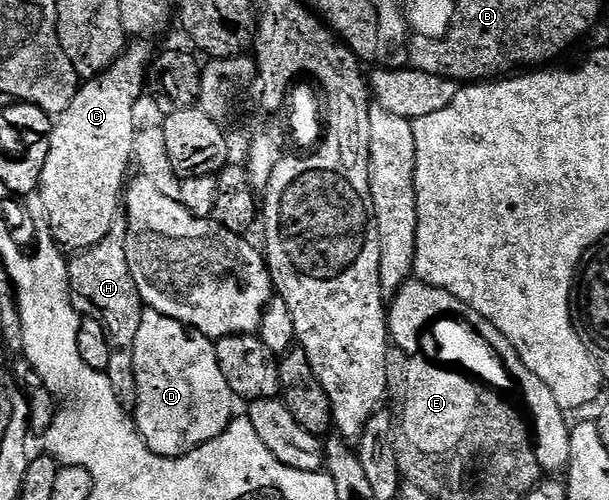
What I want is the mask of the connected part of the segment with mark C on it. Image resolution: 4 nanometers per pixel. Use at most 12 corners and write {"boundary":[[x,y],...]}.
{"boundary":[[130,40],[47,138],[39,198],[62,250],[122,212],[155,49]]}

